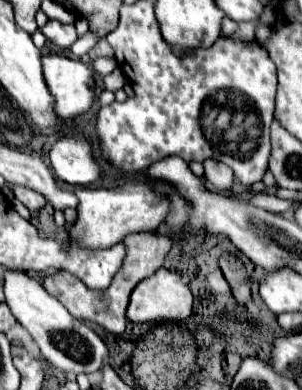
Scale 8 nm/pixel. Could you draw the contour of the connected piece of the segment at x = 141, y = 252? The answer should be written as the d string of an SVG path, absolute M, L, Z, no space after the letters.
M137 233L139 239L127 239L125 241L125 259L123 259L123 267L115 273L111 285L107 289L89 289L79 277L67 273L67 271L57 271L53 275L47 275L43 279L43 287L55 297L59 299L73 317L81 319L81 321L93 321L97 325L101 325L103 329L107 329L109 333L123 333L125 325L127 325L127 305L129 305L129 295L135 289L135 285L143 279L147 279L151 273L155 273L161 265L165 255L171 251L173 239L167 233Z

